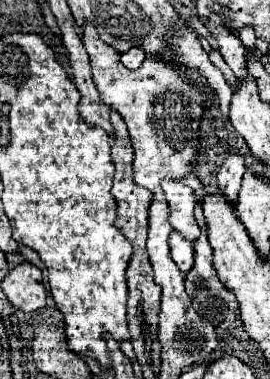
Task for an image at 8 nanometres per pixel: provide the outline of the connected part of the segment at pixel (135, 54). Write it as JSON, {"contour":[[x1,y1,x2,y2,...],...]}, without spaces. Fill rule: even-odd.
{"contour":[[130,48,128,52,122,54,122,64,128,66,130,70,136,70,144,62,144,58,146,58,146,54,142,48]]}

